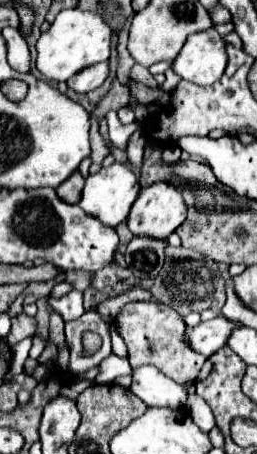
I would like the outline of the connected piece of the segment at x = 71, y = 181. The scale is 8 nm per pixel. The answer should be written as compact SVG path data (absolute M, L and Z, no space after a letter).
M75 173L73 177L67 179L67 183L61 183L57 187L59 199L65 199L65 203L73 203L75 205L77 199L81 199L81 187L83 187L83 183L85 183L85 179L79 173Z

